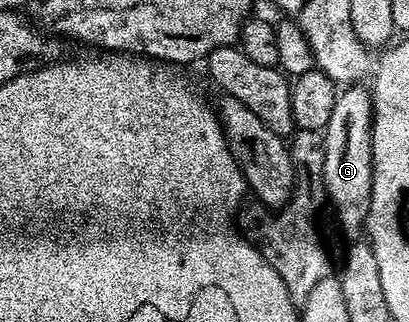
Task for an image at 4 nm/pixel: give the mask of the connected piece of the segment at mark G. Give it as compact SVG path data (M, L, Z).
M359 84L348 85L344 90L347 91L336 97L333 116L329 116L329 124L322 131L323 187L342 230L353 234L366 225L372 204L371 96Z

